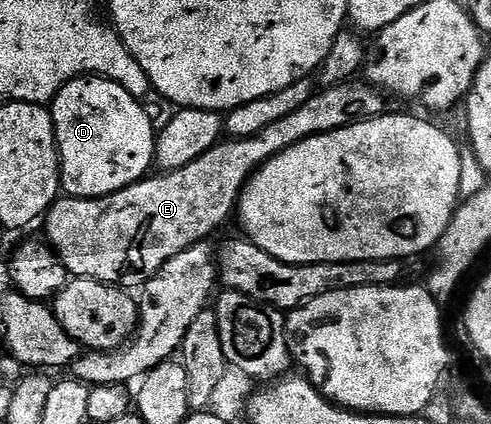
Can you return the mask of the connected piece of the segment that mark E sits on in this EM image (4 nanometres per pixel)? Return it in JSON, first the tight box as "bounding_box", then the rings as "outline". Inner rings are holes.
{"bounding_box":[44,79,388,291],"outline":[[[351,79],[345,85],[319,88],[314,96],[308,99],[308,103],[292,111],[292,115],[284,115],[284,119],[268,123],[264,131],[251,137],[223,140],[184,167],[159,172],[159,177],[147,176],[134,185],[116,191],[111,197],[63,196],[50,206],[50,212],[44,218],[47,237],[45,240],[62,260],[71,278],[87,277],[105,285],[119,286],[127,291],[137,290],[145,285],[149,277],[155,277],[168,259],[180,255],[193,245],[205,242],[209,233],[216,232],[229,219],[246,180],[261,165],[263,168],[273,157],[304,139],[343,129],[356,121],[370,121],[373,117],[382,116],[388,109],[385,100],[387,101],[387,98],[379,90],[362,79]]]}

